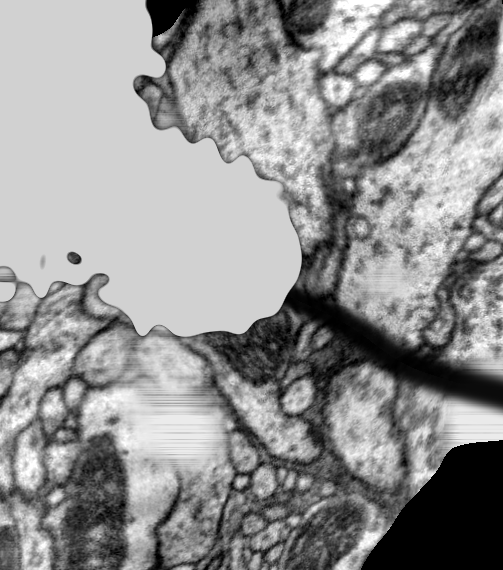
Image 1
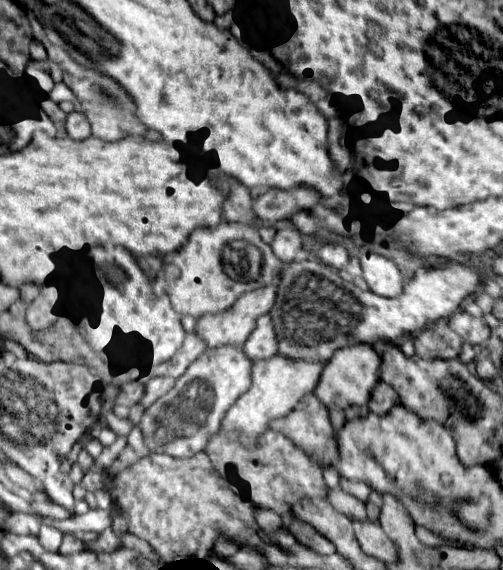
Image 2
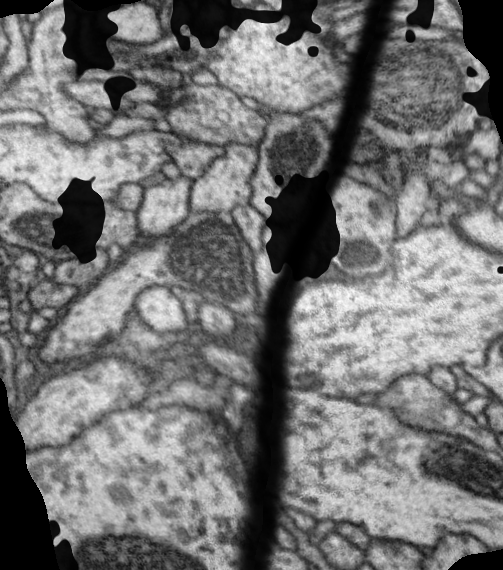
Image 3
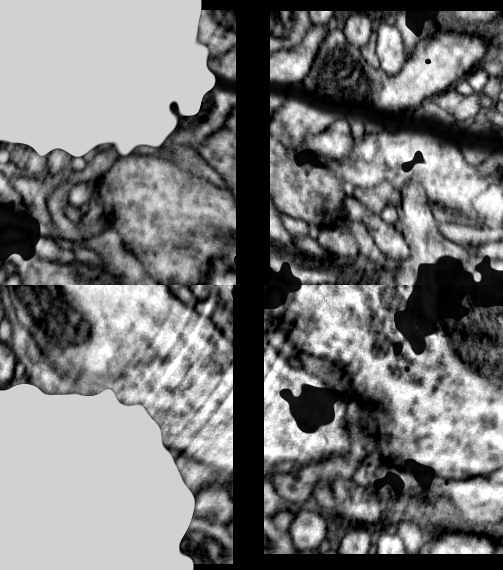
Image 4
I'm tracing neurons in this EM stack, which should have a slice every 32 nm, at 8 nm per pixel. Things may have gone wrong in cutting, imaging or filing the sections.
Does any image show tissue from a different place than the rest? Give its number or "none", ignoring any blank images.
none

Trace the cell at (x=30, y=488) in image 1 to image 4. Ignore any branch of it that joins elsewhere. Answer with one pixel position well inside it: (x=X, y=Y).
(x=387, y=238)

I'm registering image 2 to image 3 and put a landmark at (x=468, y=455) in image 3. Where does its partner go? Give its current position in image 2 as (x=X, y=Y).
(x=75, y=47)

